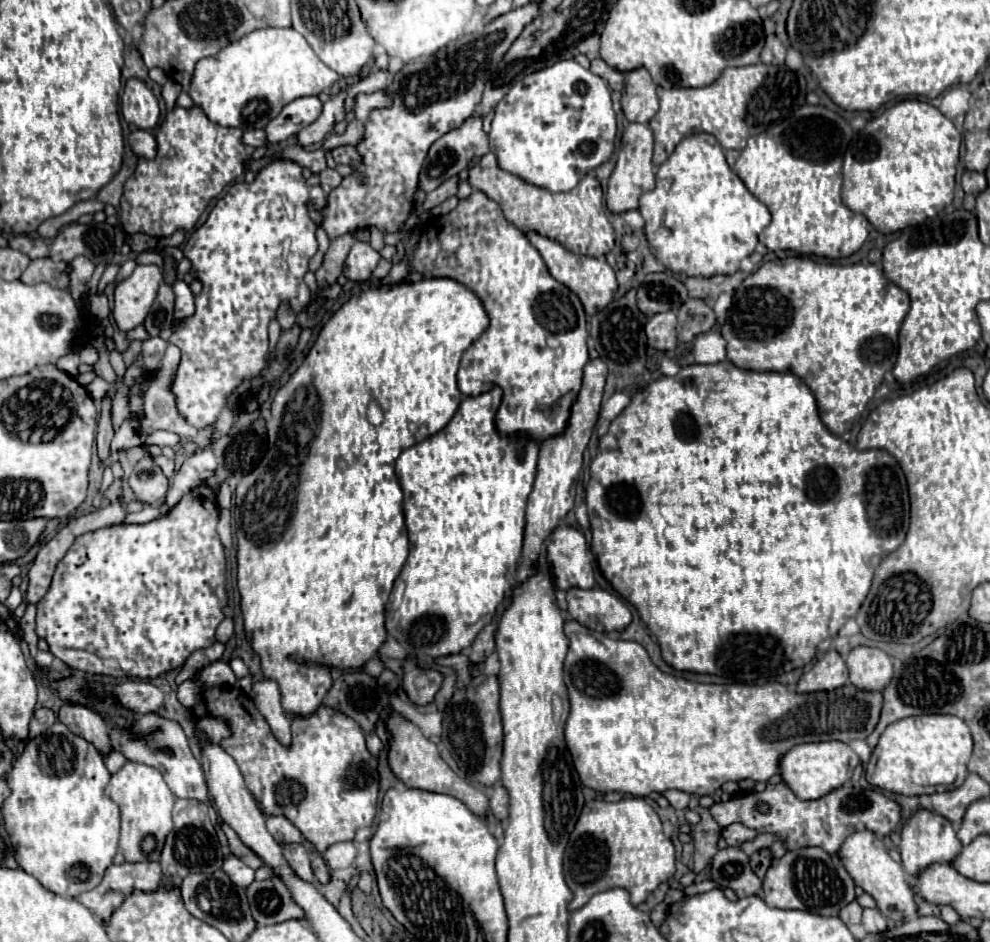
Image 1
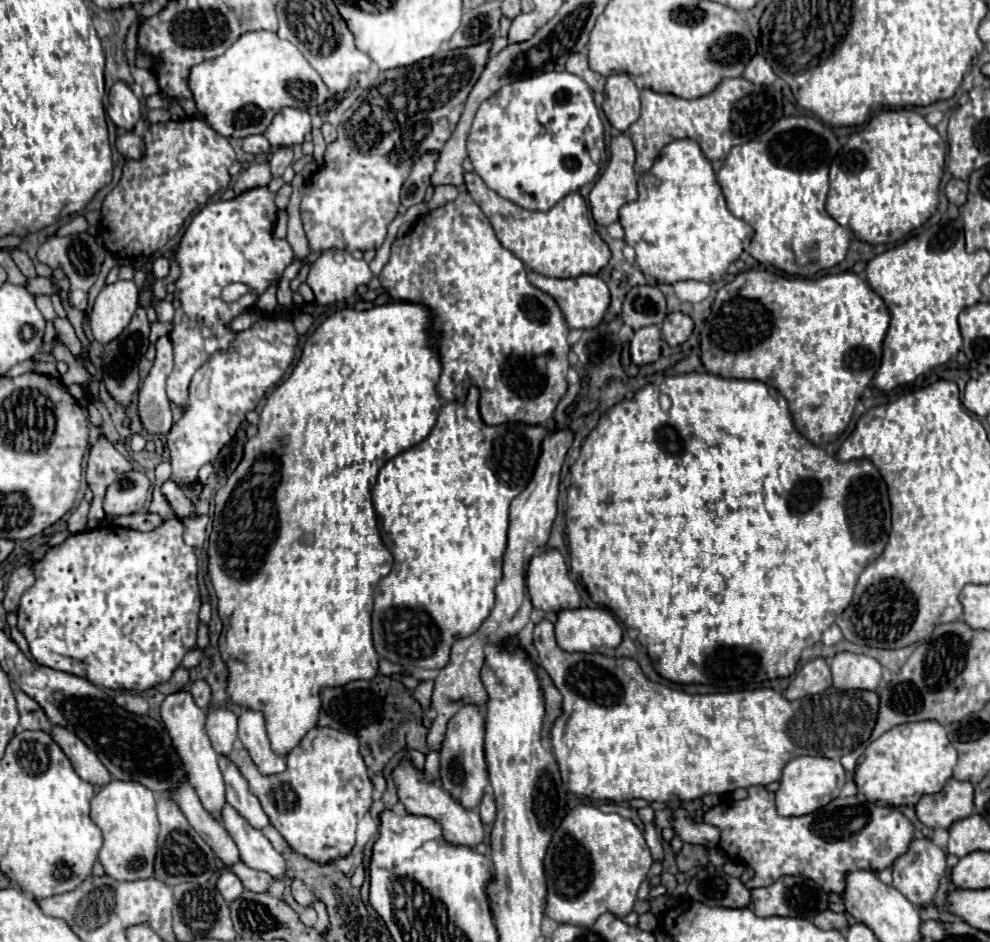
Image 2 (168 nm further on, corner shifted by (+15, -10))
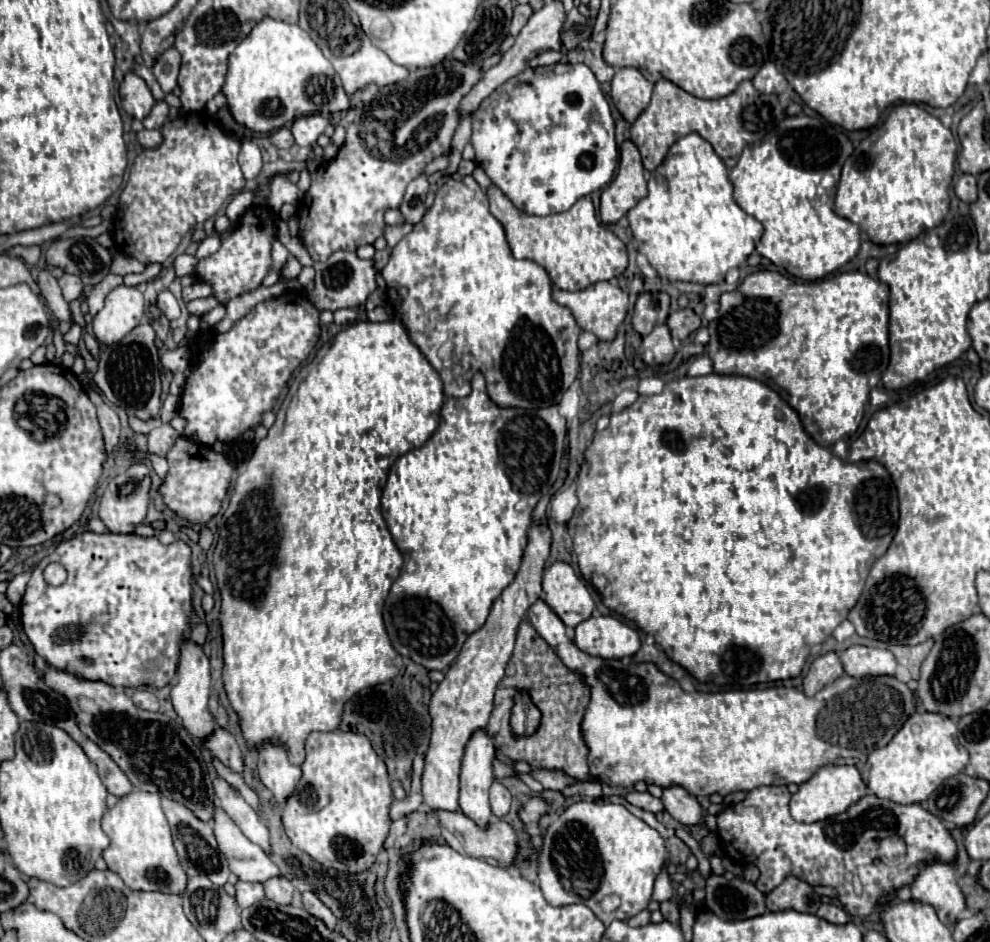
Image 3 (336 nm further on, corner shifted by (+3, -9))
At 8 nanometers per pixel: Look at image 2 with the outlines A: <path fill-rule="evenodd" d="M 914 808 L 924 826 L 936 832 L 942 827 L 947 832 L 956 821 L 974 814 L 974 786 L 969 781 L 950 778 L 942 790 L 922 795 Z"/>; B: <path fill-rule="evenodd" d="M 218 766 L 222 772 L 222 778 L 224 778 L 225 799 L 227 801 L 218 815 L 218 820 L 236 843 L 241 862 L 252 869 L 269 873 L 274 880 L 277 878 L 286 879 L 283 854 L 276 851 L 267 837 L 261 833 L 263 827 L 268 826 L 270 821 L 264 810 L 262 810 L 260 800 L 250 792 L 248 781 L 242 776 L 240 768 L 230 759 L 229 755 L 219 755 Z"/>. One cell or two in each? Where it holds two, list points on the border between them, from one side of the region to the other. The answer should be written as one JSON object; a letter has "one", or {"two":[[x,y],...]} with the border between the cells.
{"A":"one","B":{"two":[[227,802],[254,827],[260,830]]}}

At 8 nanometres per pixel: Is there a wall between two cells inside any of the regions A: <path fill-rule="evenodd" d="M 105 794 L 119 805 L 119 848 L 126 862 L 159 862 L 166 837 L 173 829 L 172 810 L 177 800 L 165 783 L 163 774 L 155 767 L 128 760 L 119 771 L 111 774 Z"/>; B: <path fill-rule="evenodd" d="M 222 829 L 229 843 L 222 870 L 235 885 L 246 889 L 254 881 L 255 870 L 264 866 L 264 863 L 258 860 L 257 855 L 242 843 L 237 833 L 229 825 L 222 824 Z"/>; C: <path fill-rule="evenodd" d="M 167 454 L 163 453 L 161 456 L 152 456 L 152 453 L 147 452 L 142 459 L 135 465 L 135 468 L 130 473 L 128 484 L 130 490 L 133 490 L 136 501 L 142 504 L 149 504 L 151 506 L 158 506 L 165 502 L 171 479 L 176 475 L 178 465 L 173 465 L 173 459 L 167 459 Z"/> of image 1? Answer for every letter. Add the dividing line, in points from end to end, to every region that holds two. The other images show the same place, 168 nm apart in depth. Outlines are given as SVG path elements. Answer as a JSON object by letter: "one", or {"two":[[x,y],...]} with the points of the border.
{"A":"one","B":{"two":[[227,853],[238,856],[254,870]]},"C":{"two":[[154,456],[153,459],[156,464],[170,479]]}}

